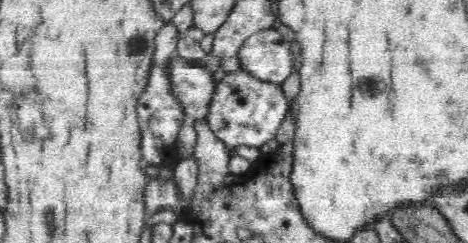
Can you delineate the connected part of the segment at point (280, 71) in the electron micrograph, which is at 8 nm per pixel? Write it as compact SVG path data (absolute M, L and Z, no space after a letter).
M273 28L254 33L237 54L239 68L256 80L280 85L292 74L290 44Z

